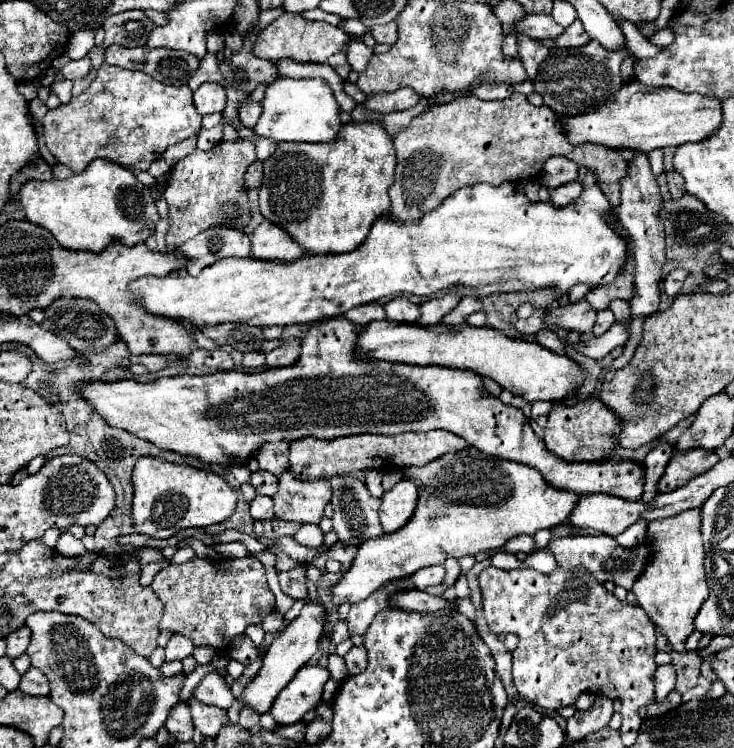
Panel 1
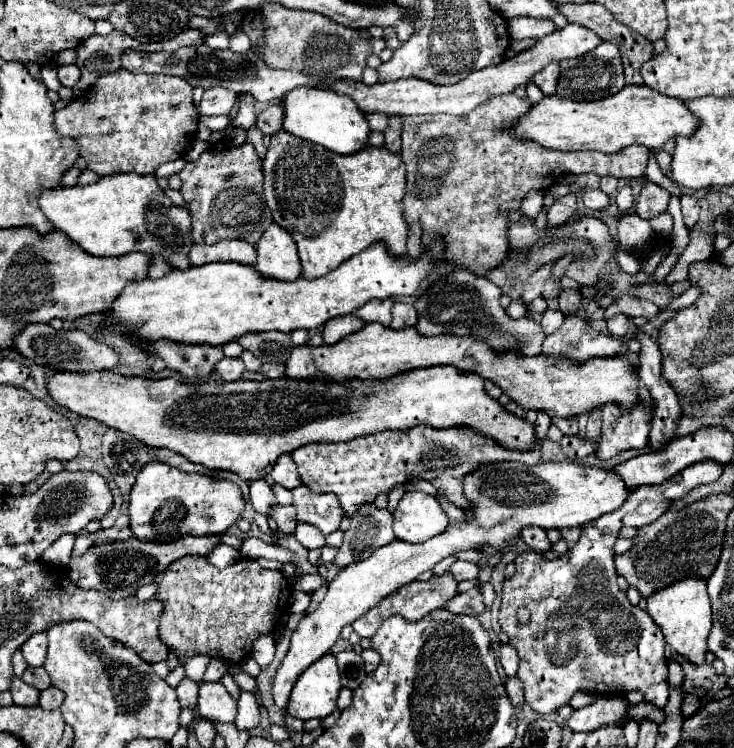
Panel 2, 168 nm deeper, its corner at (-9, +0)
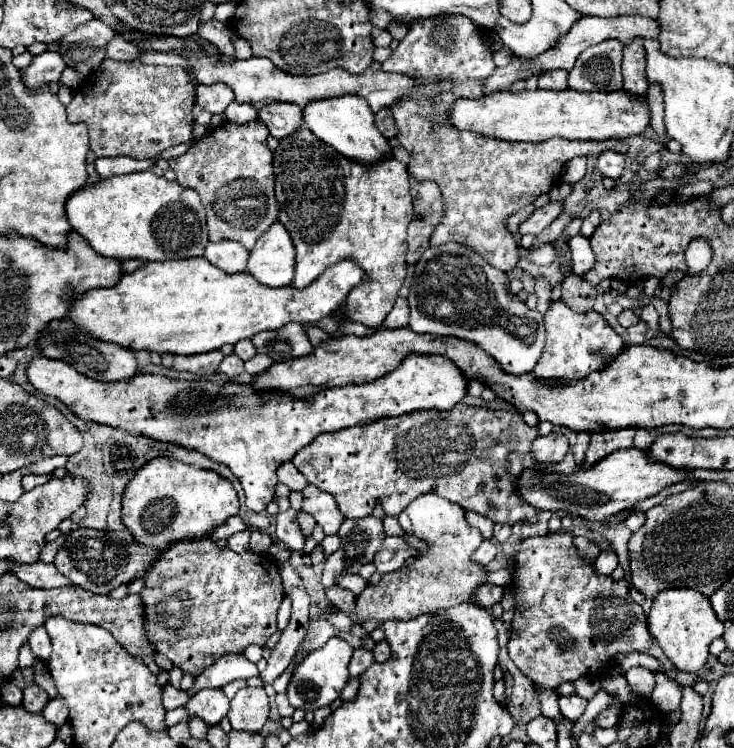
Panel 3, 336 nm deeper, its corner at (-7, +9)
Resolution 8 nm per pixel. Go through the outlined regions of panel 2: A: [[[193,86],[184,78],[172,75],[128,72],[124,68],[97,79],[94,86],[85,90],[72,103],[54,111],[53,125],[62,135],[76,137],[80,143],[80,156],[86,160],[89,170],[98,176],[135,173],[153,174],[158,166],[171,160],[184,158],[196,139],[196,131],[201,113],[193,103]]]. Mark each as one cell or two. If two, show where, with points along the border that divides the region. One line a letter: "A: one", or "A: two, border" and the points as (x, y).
A: one

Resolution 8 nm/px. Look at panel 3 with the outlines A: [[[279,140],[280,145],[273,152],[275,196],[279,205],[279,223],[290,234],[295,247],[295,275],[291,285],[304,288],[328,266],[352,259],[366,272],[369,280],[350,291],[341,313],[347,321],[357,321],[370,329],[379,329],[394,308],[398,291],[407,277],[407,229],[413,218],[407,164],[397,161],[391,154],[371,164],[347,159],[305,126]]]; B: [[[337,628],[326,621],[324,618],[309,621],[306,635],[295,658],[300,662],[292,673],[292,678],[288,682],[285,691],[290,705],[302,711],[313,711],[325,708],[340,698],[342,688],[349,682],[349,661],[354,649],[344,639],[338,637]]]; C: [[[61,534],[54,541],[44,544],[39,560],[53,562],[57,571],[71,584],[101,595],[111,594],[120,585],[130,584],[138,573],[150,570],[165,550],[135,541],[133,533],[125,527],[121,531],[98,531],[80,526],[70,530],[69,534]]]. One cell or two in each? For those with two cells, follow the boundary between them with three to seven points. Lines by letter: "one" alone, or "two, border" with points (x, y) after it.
A: one
B: two, border (336, 636), (332, 636), (324, 644), (313, 649), (300, 659)
C: two, border (67, 534), (65, 541), (54, 555), (53, 562)

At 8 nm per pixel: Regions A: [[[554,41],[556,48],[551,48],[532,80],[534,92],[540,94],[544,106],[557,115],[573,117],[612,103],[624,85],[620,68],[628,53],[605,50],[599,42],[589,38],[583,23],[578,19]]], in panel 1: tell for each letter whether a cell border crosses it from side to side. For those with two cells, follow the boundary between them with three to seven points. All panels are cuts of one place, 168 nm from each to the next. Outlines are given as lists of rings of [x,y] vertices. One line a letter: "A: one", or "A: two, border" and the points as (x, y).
A: two, border (590, 41), (577, 47), (556, 47)

